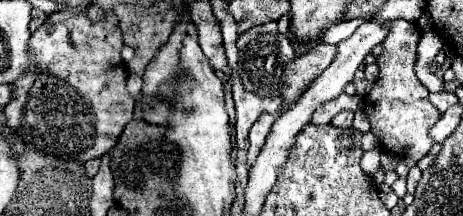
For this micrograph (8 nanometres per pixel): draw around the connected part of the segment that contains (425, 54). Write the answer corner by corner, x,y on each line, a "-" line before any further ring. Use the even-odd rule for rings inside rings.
433,30
422,33
417,47
416,76
420,78
420,82
430,92
442,90
442,86
444,86
444,80
432,78
432,74
426,68
428,62
432,62
436,58
436,54
438,54
440,48
444,48
444,39
438,33

